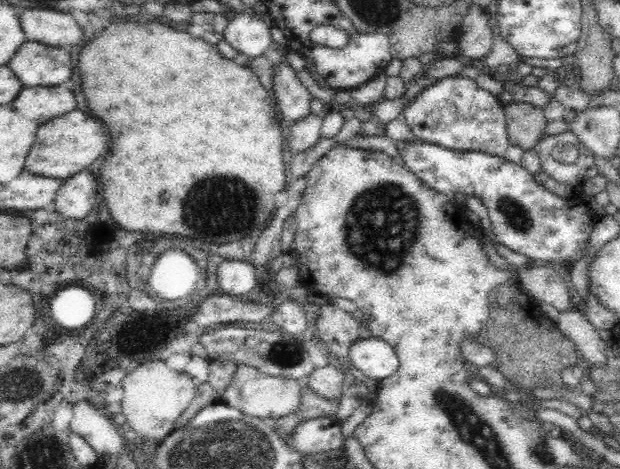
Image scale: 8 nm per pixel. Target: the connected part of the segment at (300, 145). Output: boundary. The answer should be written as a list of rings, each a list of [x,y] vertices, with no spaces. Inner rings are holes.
[[[310,113],[304,119],[285,126],[287,134],[287,144],[290,147],[289,151],[296,155],[302,153],[306,149],[310,149],[312,145],[318,143],[321,137],[321,125],[323,116]]]

